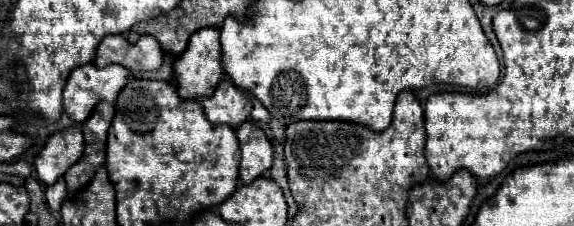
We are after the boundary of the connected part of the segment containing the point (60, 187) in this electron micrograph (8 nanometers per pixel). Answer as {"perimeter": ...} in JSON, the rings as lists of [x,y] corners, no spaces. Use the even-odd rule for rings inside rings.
{"perimeter":[[[60,178],[56,184],[52,184],[52,186],[46,188],[46,202],[48,202],[48,206],[50,206],[52,210],[58,210],[58,208],[60,208],[60,202],[64,200],[66,194],[68,194],[66,184],[64,184],[64,180]]]}

